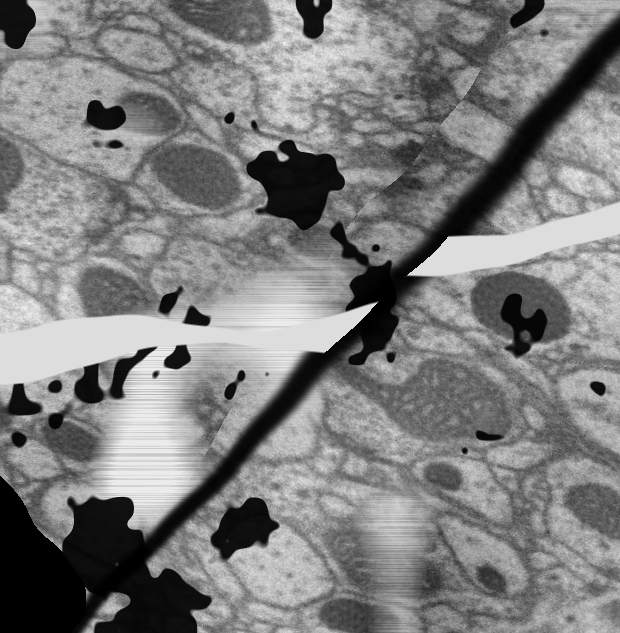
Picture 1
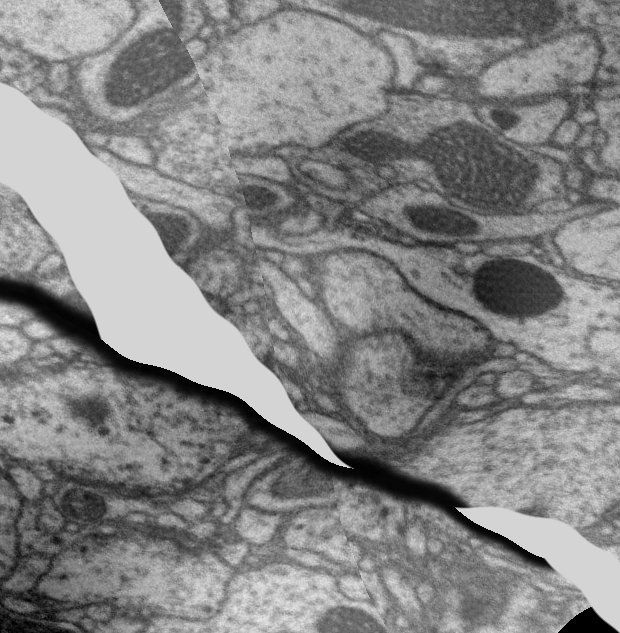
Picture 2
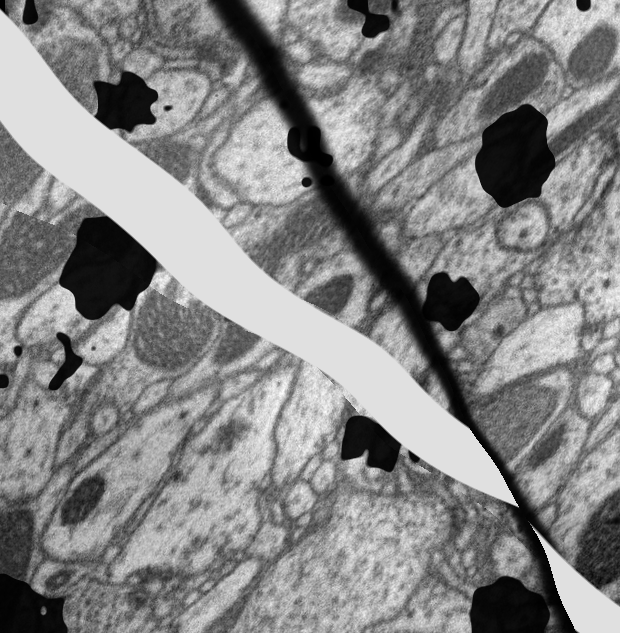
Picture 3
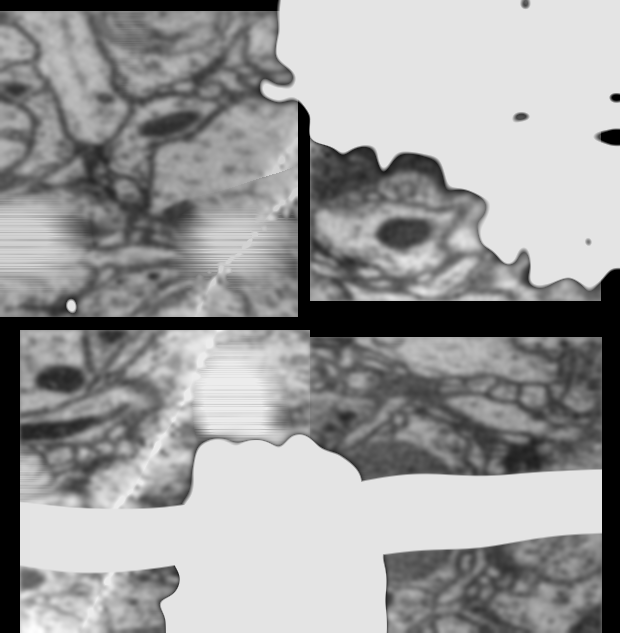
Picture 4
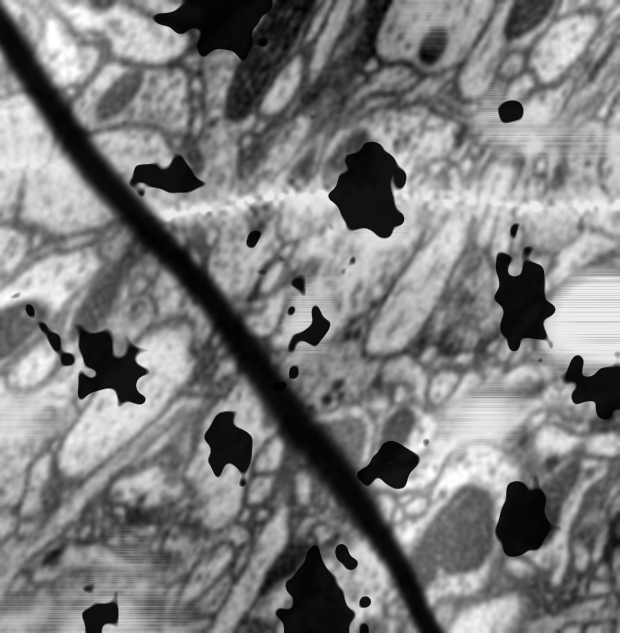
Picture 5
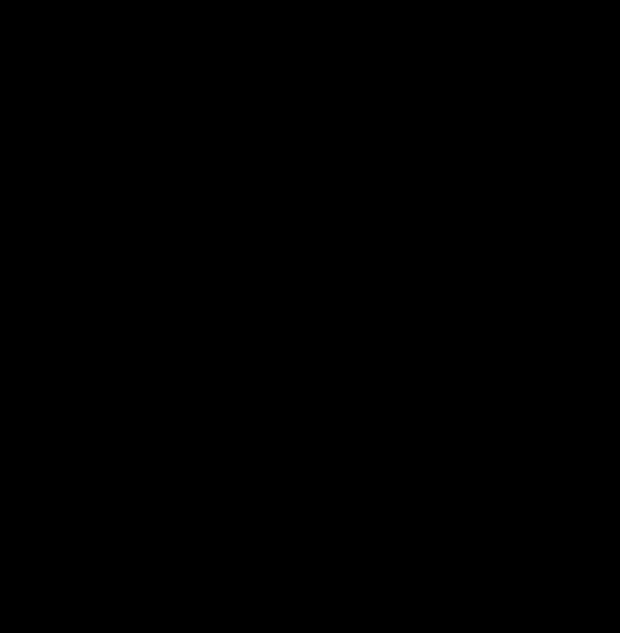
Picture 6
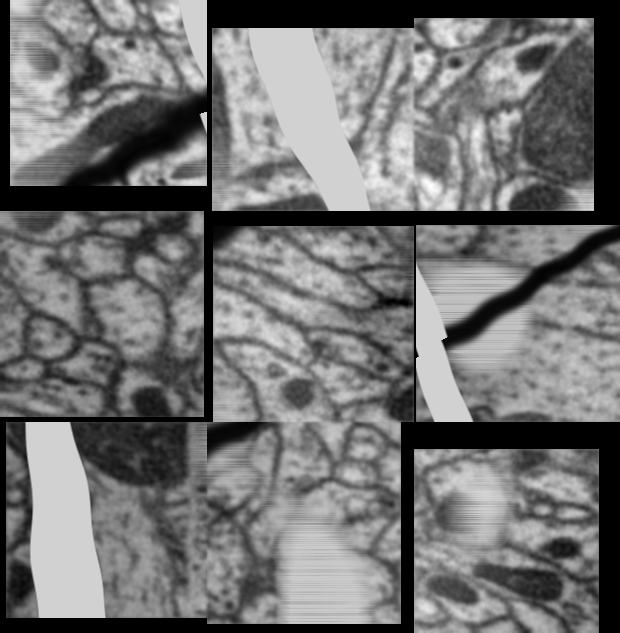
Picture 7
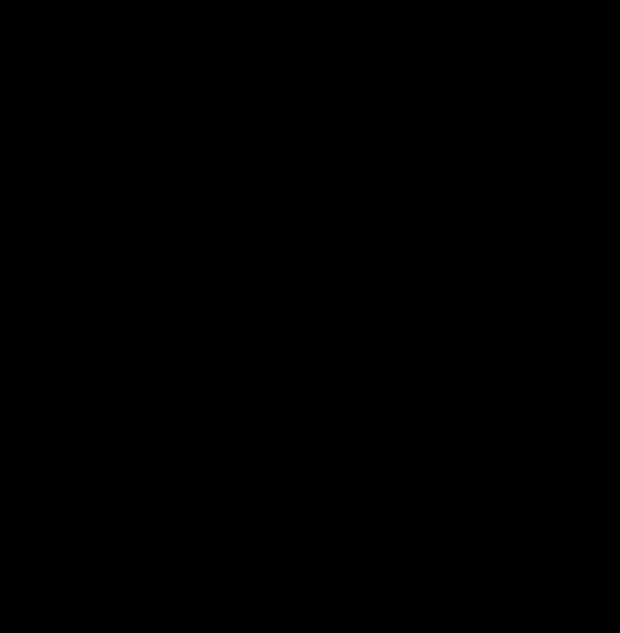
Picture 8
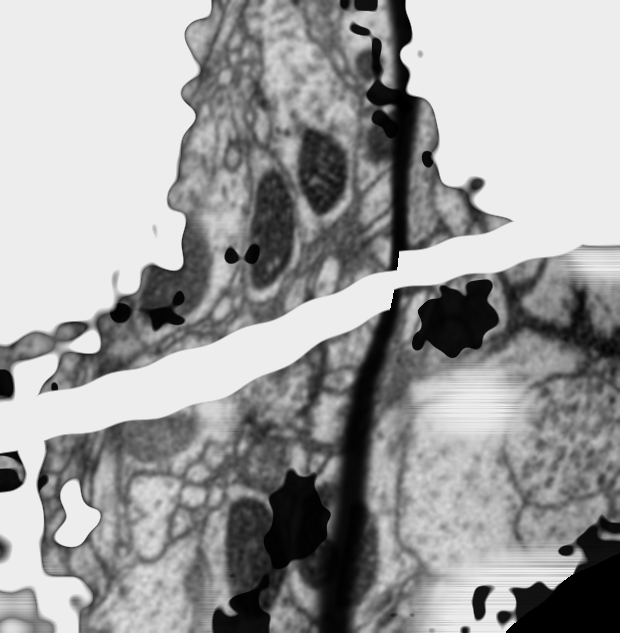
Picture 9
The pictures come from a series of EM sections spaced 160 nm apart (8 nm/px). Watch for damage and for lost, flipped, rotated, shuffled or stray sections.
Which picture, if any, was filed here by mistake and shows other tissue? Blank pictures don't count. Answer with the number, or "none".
7

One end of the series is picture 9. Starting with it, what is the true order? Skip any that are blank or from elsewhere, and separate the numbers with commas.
9, 5, 4, 3, 2, 1

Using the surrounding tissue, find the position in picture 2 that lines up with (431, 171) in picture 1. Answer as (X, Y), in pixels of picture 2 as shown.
(308, 377)

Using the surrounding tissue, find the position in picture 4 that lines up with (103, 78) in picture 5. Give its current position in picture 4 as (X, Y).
(148, 111)

